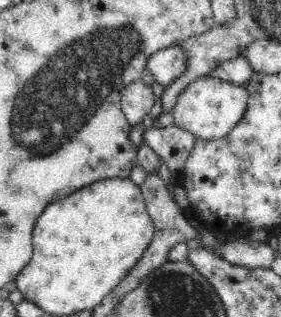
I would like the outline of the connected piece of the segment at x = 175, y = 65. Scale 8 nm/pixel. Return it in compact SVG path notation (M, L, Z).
M175 45L156 52L148 60L146 69L155 78L155 83L167 87L187 71L187 62L187 53Z

